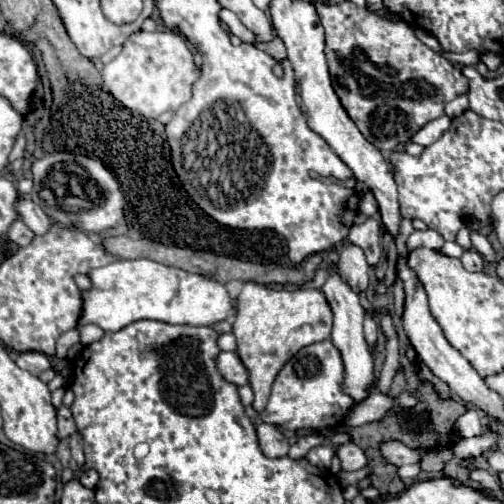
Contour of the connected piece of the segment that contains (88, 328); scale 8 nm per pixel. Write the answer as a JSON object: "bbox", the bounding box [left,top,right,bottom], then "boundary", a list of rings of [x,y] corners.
{"bbox":[79,325,105,345],"boundary":[[[83,325],[83,327],[79,327],[79,333],[81,333],[81,343],[83,345],[99,341],[105,335],[105,331],[101,327],[97,327],[97,325]]]}

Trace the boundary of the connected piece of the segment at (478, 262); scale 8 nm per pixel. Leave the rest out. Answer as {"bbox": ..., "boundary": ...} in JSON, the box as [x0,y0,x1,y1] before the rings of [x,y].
{"bbox":[461,249,485,271],"boundary":[[[467,249],[467,251],[463,253],[461,263],[463,263],[463,267],[465,267],[467,271],[483,271],[483,269],[485,269],[483,257],[481,257],[477,251],[473,251],[473,249]]]}

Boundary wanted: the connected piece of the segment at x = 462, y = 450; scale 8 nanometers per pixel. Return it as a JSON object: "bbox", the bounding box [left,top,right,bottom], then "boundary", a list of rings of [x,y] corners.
{"bbox":[453,431,495,459],"boundary":[[[487,431],[483,437],[475,437],[475,439],[465,439],[465,441],[461,441],[459,445],[455,445],[453,447],[453,451],[455,451],[455,457],[457,459],[463,459],[463,457],[477,457],[477,455],[483,455],[483,453],[487,453],[487,451],[491,451],[493,449],[493,443],[495,443],[495,435],[493,435],[493,431]]]}

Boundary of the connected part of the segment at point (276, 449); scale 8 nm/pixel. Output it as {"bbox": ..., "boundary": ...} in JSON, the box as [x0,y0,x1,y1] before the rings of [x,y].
{"bbox":[257,423,289,457],"boundary":[[[259,423],[257,425],[257,437],[259,437],[261,451],[267,457],[283,457],[283,455],[287,455],[289,441],[287,441],[287,437],[275,425]]]}

